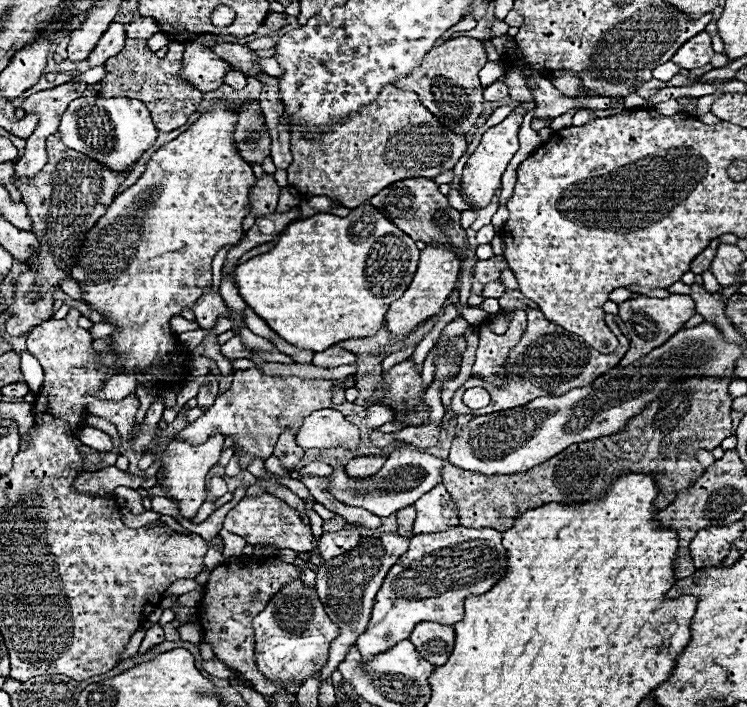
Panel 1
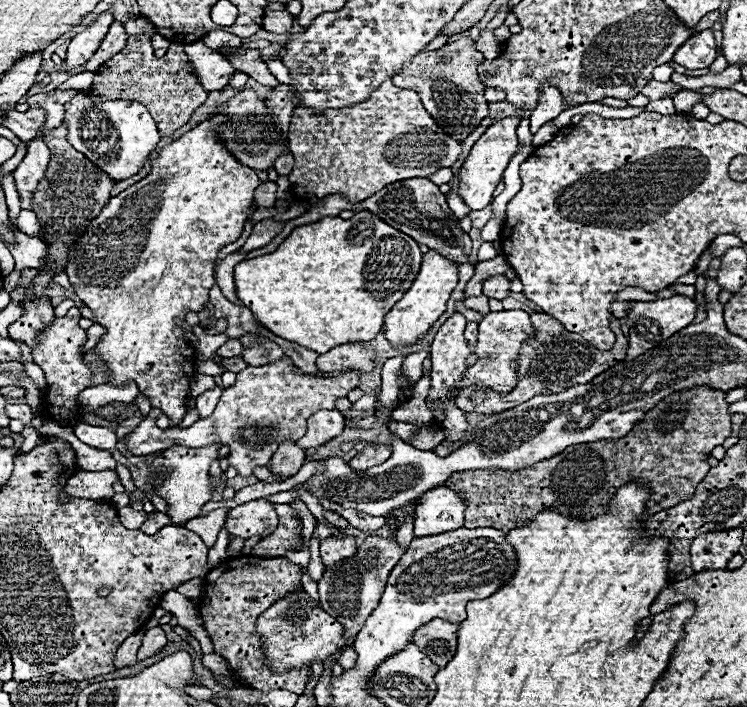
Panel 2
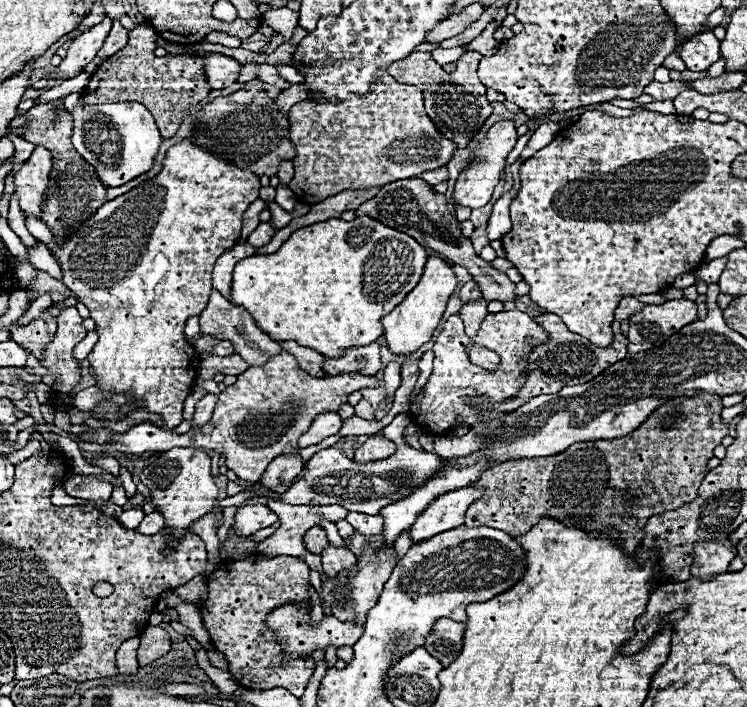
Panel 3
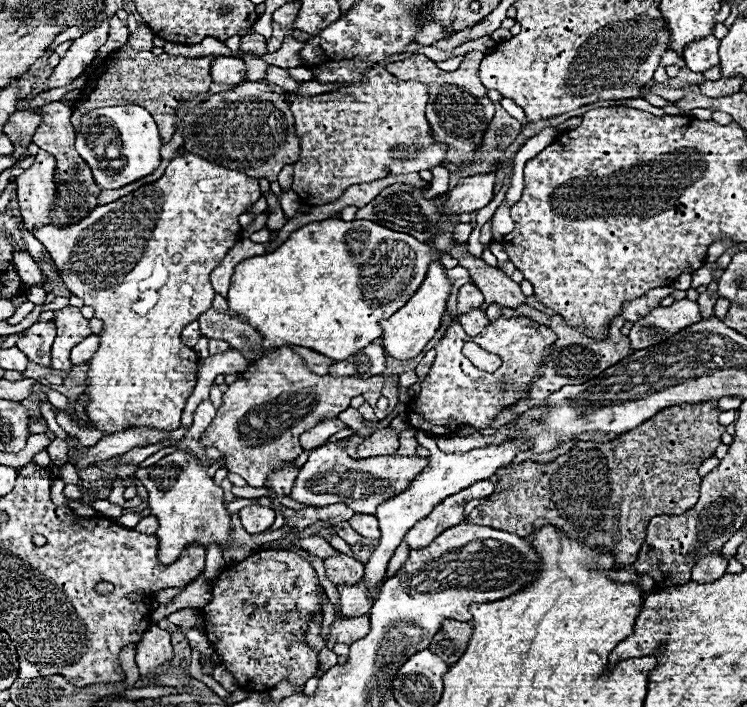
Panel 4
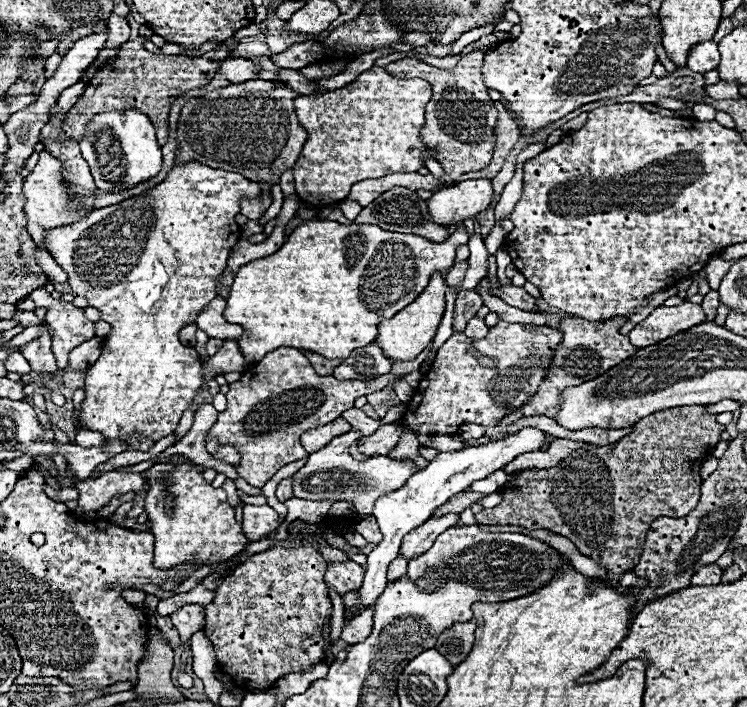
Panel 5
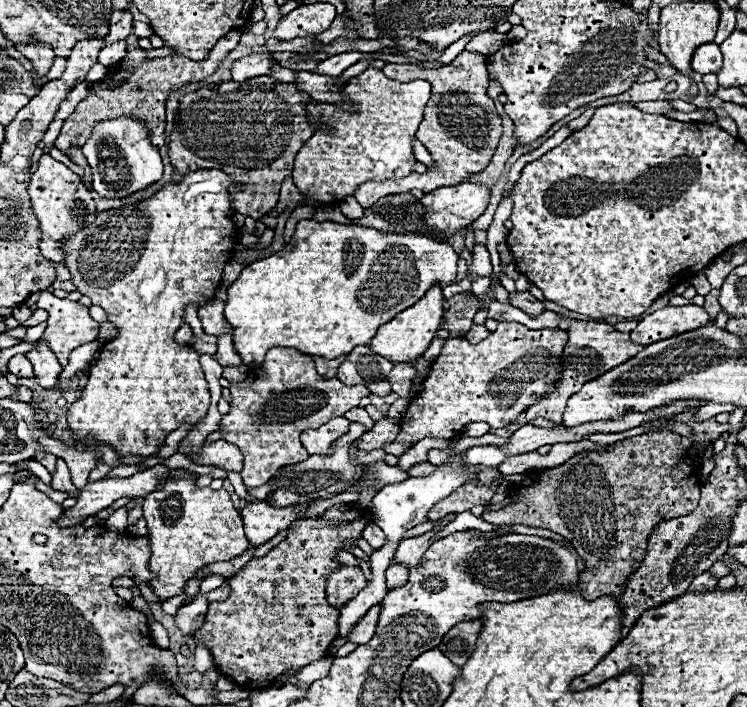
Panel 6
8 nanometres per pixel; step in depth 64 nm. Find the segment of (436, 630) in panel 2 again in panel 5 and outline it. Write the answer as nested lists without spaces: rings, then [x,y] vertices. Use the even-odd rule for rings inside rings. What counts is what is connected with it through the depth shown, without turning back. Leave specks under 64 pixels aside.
[[[456,622],[448,630],[444,630],[436,642],[436,650],[444,654],[454,666],[464,662],[464,658],[470,654],[474,644],[474,630],[476,622]]]

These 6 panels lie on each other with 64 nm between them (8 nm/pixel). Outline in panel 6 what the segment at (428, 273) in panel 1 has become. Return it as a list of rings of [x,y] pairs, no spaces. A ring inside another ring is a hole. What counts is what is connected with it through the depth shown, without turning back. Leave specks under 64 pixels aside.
[[[436,286],[436,288],[428,290],[424,294],[424,298],[420,302],[416,302],[416,306],[412,306],[408,310],[402,310],[400,314],[396,314],[394,320],[380,326],[376,336],[370,340],[370,348],[376,354],[388,358],[390,362],[414,362],[416,358],[420,358],[428,350],[430,342],[436,338],[436,332],[440,330],[442,312],[444,312],[442,304],[444,304],[442,288]]]

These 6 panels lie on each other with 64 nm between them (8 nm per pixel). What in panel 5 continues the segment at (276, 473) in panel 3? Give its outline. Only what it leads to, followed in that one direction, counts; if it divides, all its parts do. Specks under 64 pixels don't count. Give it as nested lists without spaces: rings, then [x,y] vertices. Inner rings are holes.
[[[284,478],[284,480],[278,484],[276,496],[278,496],[280,502],[286,502],[286,500],[294,498],[294,494],[292,494],[292,478]]]

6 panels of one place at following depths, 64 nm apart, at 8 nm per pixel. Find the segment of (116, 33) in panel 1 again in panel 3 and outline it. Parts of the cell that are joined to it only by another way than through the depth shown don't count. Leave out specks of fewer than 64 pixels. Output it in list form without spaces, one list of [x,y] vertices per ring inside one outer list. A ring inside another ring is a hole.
[[[112,20],[112,30],[110,30],[104,46],[98,50],[96,58],[86,66],[86,72],[96,70],[96,66],[100,66],[100,62],[104,62],[104,58],[110,58],[118,50],[122,50],[126,44],[128,44],[128,30],[122,28],[122,24],[118,20]]]

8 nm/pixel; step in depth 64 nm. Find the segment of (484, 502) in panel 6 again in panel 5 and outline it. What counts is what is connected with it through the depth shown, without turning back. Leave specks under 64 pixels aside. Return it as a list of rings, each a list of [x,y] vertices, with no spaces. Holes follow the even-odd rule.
[[[462,490],[460,494],[454,494],[448,502],[444,502],[442,506],[438,506],[434,512],[432,512],[432,516],[444,516],[444,514],[448,514],[448,512],[456,512],[456,514],[460,514],[462,510],[466,510],[466,508],[470,508],[472,504],[476,504],[478,500],[482,500],[484,498],[484,494],[478,494],[478,492],[472,492],[472,490]]]

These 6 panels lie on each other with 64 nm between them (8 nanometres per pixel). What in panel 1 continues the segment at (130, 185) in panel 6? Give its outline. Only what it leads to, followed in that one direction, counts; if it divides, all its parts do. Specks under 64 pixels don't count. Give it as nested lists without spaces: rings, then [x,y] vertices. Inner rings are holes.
[[[80,96],[70,102],[58,128],[64,144],[82,152],[112,172],[124,174],[134,168],[140,156],[156,142],[158,130],[150,118],[144,102],[134,98],[98,98]]]

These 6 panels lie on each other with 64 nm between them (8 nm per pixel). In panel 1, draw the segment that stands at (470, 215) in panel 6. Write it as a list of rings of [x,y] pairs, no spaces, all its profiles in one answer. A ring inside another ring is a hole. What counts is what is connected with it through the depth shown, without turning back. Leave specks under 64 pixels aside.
[[[516,108],[500,124],[488,128],[482,134],[480,146],[470,154],[470,158],[468,158],[466,166],[464,166],[464,174],[462,174],[462,190],[464,190],[466,198],[472,202],[474,208],[488,206],[488,202],[492,200],[492,196],[500,188],[500,178],[502,178],[502,174],[504,174],[510,158],[518,152],[518,128],[522,124],[524,114],[526,114],[524,108]]]

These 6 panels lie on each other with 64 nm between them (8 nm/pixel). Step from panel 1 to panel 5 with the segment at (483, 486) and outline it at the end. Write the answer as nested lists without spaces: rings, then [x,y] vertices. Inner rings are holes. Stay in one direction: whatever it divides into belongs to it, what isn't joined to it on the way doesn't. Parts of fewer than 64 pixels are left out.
[[[678,406],[650,414],[636,422],[632,434],[614,444],[584,444],[554,468],[530,468],[516,472],[516,478],[502,486],[502,502],[474,516],[480,524],[524,526],[530,530],[546,528],[562,534],[576,544],[580,554],[592,558],[606,570],[606,578],[598,578],[600,582],[608,582],[604,586],[618,588],[620,578],[630,572],[640,560],[652,522],[660,516],[680,518],[698,506],[702,484],[700,466],[710,456],[710,450],[714,450],[714,446],[720,442],[720,434],[724,430],[726,426],[718,424],[716,416],[706,414],[706,406]]]

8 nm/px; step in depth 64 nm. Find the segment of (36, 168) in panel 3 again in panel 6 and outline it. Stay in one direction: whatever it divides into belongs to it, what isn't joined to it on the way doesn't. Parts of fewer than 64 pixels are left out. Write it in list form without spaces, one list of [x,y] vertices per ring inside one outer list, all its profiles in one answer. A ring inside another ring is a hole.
[[[42,156],[38,162],[38,170],[32,174],[32,180],[28,184],[28,192],[32,196],[34,214],[40,222],[40,230],[42,230],[40,250],[46,260],[64,264],[66,252],[62,250],[60,242],[64,238],[76,234],[84,226],[90,226],[96,218],[96,204],[92,200],[90,190],[86,190],[86,186],[80,182],[78,174],[74,174],[62,162],[54,160],[52,156]],[[76,200],[80,200],[80,202],[76,202]]]

